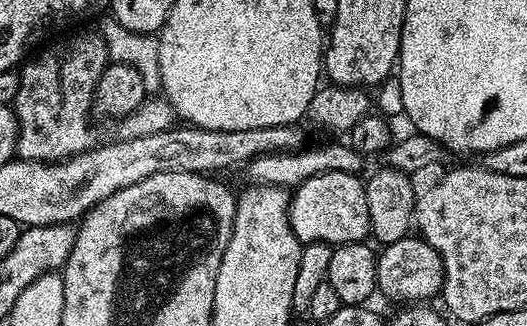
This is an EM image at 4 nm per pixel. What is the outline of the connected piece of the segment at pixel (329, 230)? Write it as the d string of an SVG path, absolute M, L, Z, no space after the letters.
M353 172L317 174L294 189L287 213L300 244L361 244L371 236L367 189L359 179Z

